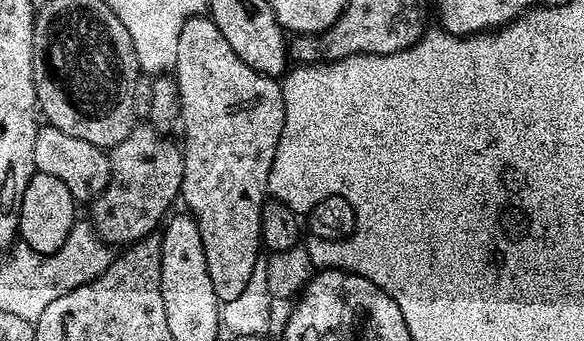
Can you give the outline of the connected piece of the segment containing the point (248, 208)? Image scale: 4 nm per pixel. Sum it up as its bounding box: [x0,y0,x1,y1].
[174,16,284,304]

